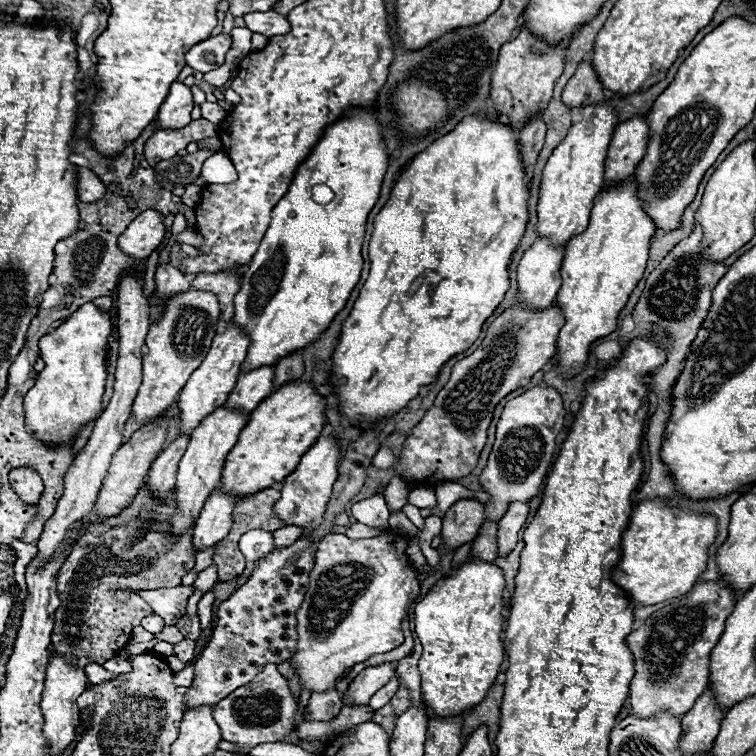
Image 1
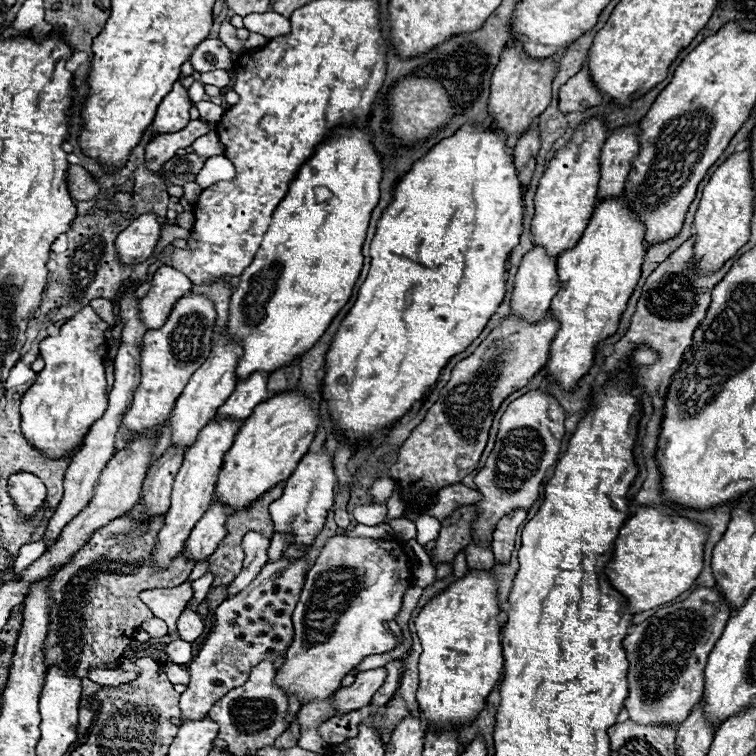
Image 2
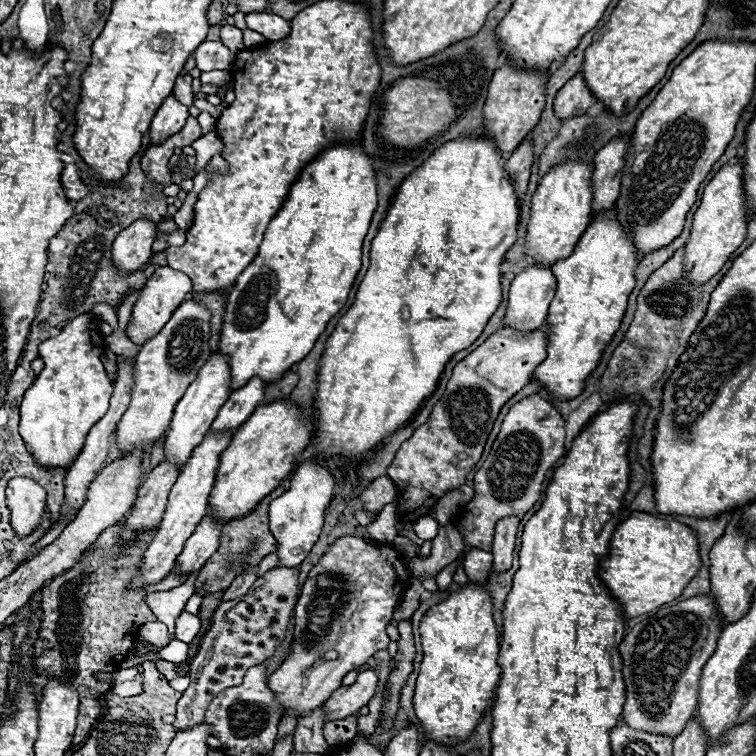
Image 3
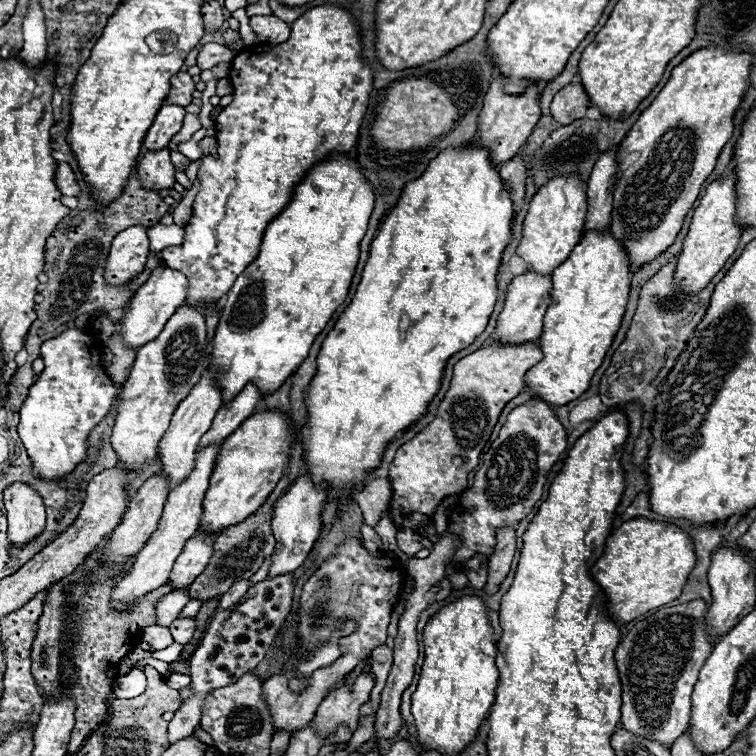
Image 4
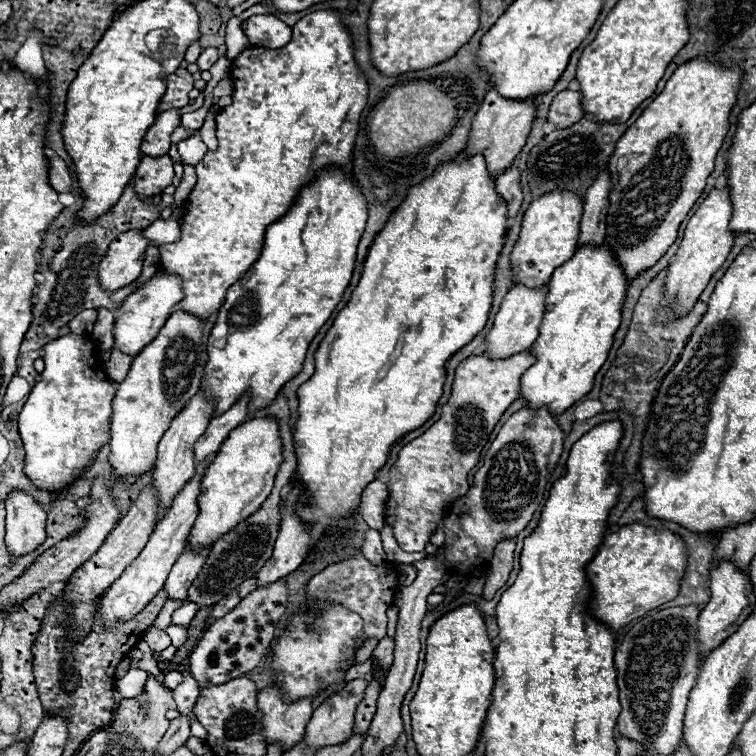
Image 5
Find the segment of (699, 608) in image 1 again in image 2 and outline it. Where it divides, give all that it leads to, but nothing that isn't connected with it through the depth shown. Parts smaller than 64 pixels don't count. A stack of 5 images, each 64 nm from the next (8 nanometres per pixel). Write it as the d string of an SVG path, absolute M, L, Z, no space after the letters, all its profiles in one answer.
M696 588L686 600L660 608L648 620L634 626L632 634L624 638L624 650L630 662L630 694L626 698L626 710L630 714L630 720L636 720L638 724L682 724L686 720L688 712L702 700L706 660L714 644L722 636L730 614L732 610L718 588Z

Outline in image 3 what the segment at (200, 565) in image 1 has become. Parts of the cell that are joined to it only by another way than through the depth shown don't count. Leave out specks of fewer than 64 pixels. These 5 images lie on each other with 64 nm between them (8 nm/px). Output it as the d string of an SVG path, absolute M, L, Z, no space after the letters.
M200 570L192 572L182 586L176 586L172 590L164 590L164 592L152 592L152 594L144 596L148 608L156 614L156 618L160 622L164 622L168 626L170 636L174 636L174 620L184 612L188 598L194 594L194 582L196 582L198 574L200 574Z

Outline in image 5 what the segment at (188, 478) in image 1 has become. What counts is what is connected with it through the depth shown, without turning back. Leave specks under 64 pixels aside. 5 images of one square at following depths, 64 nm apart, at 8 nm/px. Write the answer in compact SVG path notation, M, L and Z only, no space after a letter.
M208 456L208 460L200 462L196 466L196 474L192 476L192 480L186 482L186 486L174 496L168 512L164 514L164 518L156 524L148 544L144 546L144 550L140 552L140 556L122 572L122 576L104 592L102 596L102 616L104 622L108 624L108 628L116 622L116 620L130 620L132 616L136 616L136 612L140 612L144 608L144 604L148 604L148 600L152 600L152 594L156 594L158 590L164 588L164 582L168 578L168 572L172 570L172 564L176 562L176 558L180 556L180 552L184 552L186 548L186 540L190 536L190 530L196 522L198 516L198 496L202 492L202 476L208 468L208 464L212 462L214 456Z

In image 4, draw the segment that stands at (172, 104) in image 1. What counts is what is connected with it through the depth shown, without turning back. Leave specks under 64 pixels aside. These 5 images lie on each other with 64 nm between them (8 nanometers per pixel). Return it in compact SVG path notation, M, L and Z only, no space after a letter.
M164 104L164 106L158 110L158 114L156 114L156 118L154 118L154 122L152 122L146 138L144 138L144 146L146 146L148 150L166 148L166 144L170 142L170 138L182 128L184 114L186 114L184 106Z

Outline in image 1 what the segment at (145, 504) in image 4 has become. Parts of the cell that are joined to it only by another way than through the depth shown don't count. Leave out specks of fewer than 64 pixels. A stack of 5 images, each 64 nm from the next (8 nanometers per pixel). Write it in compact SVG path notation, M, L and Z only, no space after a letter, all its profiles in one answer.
M178 436L154 460L154 464L150 468L150 474L148 474L148 482L146 482L152 488L152 496L166 496L174 488L178 462L180 462L182 454L186 452L188 442L190 442L190 436Z

